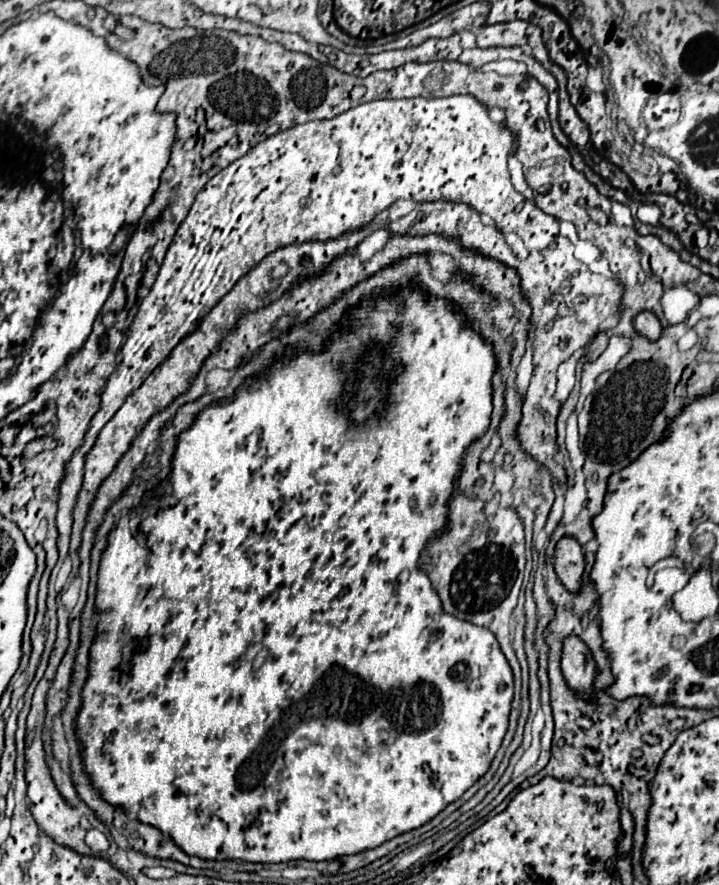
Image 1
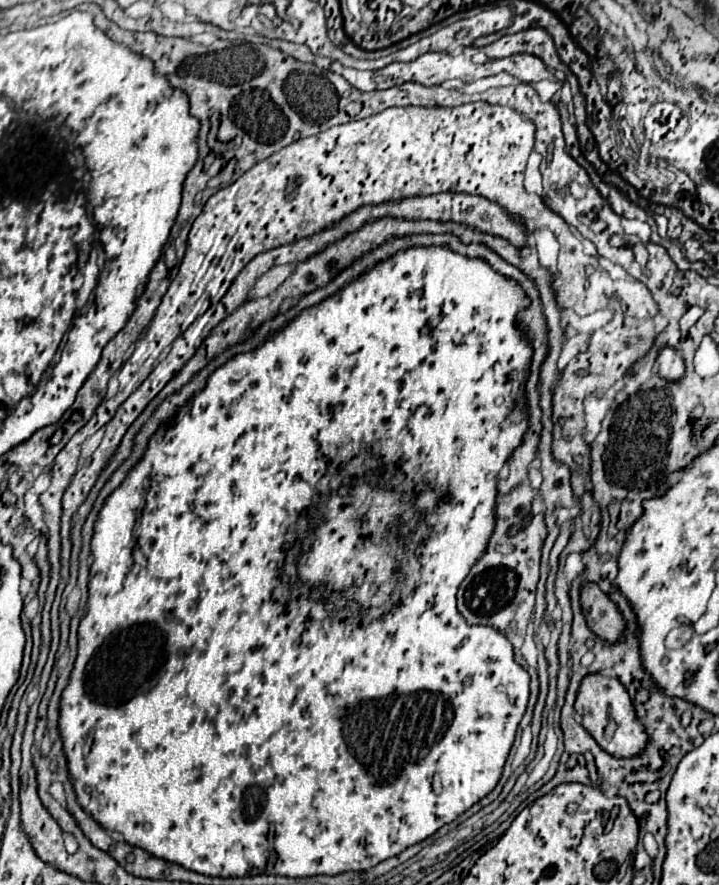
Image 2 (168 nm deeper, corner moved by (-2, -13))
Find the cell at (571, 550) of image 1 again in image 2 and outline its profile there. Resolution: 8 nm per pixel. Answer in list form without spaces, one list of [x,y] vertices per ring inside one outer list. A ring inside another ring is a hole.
[[[585,583],[579,591],[579,603],[587,621],[587,627],[603,641],[617,641],[623,631],[623,617],[615,603],[595,585]]]

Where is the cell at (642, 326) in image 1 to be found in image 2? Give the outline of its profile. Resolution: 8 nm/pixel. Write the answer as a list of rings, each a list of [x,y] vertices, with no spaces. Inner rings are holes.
[[[661,347],[657,353],[657,373],[667,381],[677,381],[685,373],[685,363],[673,347]]]

